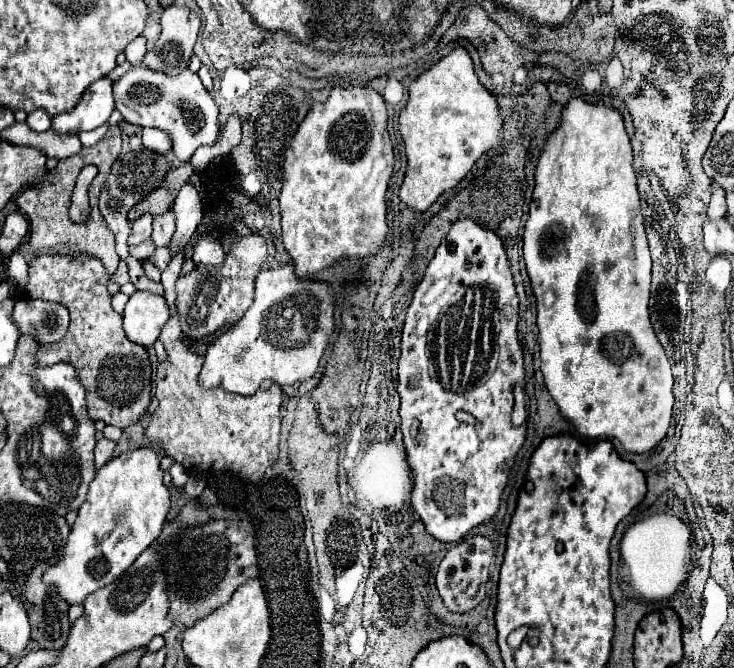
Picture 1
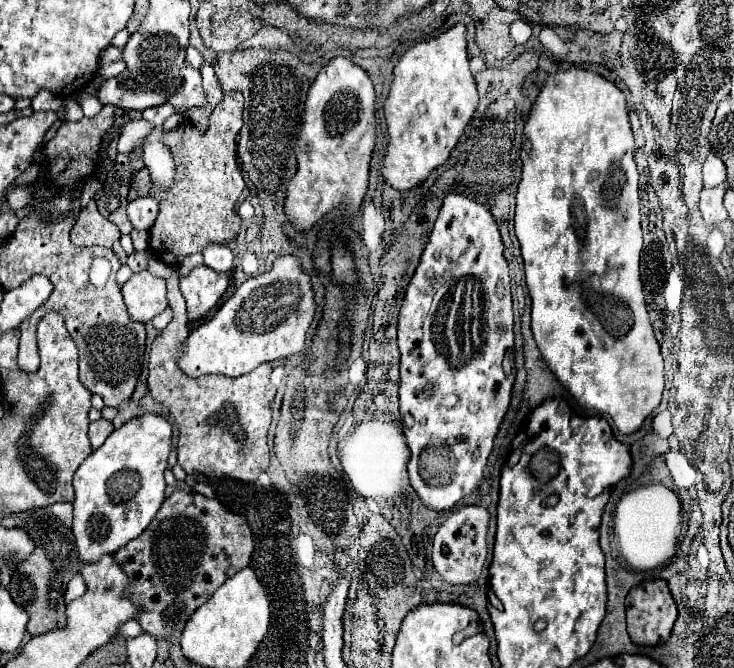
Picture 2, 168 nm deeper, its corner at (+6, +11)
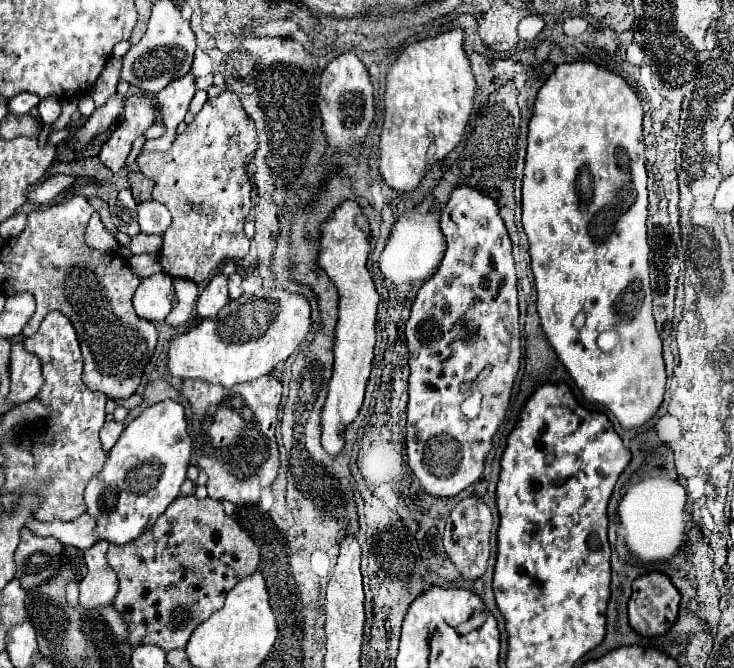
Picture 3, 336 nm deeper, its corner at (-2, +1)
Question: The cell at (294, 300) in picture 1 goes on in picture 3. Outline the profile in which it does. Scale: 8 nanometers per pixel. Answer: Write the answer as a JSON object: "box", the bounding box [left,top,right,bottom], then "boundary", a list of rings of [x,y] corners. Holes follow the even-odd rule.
{"box":[168,289,310,387],"boundary":[[[258,289],[252,295],[242,295],[236,301],[228,301],[216,319],[202,319],[186,333],[174,337],[168,349],[168,371],[180,379],[202,379],[224,387],[254,381],[262,375],[268,375],[278,363],[286,361],[296,351],[296,347],[306,339],[308,331],[310,305],[304,295],[288,293],[284,289]]]}

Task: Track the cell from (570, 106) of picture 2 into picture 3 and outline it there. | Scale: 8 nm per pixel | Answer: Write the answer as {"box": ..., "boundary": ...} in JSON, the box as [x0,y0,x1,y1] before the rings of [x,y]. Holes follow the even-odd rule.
{"box":[522,61,666,427],"boundary":[[[590,61],[558,65],[536,95],[522,179],[522,225],[530,239],[542,329],[584,399],[610,411],[622,427],[644,425],[660,407],[666,385],[648,279],[642,117],[640,97],[620,75]]]}

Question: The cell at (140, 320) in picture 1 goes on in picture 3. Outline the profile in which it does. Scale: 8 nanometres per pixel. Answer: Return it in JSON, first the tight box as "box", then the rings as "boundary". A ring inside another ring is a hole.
{"box":[134,271,174,321],"boundary":[[[164,271],[142,279],[134,293],[136,313],[148,321],[166,319],[166,315],[172,309],[172,301],[174,301],[172,277],[168,277]]]}

